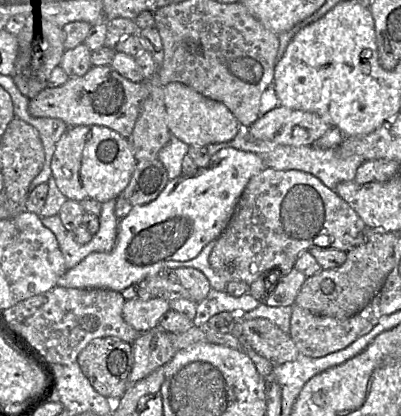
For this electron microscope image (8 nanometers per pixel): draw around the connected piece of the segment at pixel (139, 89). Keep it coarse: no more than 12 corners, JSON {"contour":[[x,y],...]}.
{"contour":[[110,65],[30,99],[34,117],[128,139],[147,95]]}

